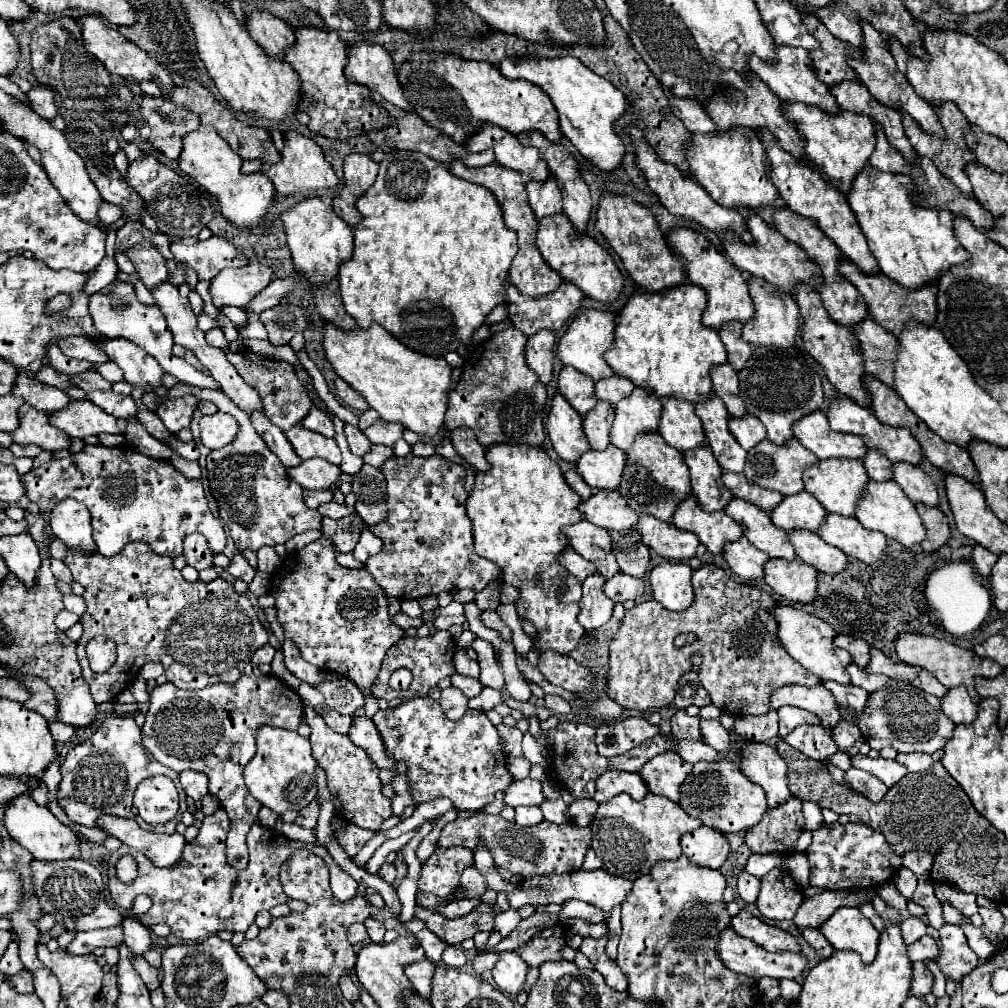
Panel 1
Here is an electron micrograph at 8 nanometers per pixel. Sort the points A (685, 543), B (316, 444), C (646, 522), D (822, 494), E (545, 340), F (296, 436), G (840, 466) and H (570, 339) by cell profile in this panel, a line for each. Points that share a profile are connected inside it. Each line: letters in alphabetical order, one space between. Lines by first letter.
A C
B F
D G
E
H

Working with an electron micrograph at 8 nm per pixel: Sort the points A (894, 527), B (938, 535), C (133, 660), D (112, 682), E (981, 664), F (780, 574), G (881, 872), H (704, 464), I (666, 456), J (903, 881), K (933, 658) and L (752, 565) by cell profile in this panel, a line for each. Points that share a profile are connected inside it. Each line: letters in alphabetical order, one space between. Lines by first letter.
A
B
C D
E K
F
G
H
I
J
L

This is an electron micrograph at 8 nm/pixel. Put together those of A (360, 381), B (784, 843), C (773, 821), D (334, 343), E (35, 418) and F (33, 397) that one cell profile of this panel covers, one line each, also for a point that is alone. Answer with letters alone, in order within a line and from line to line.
A D
B C
E
F

